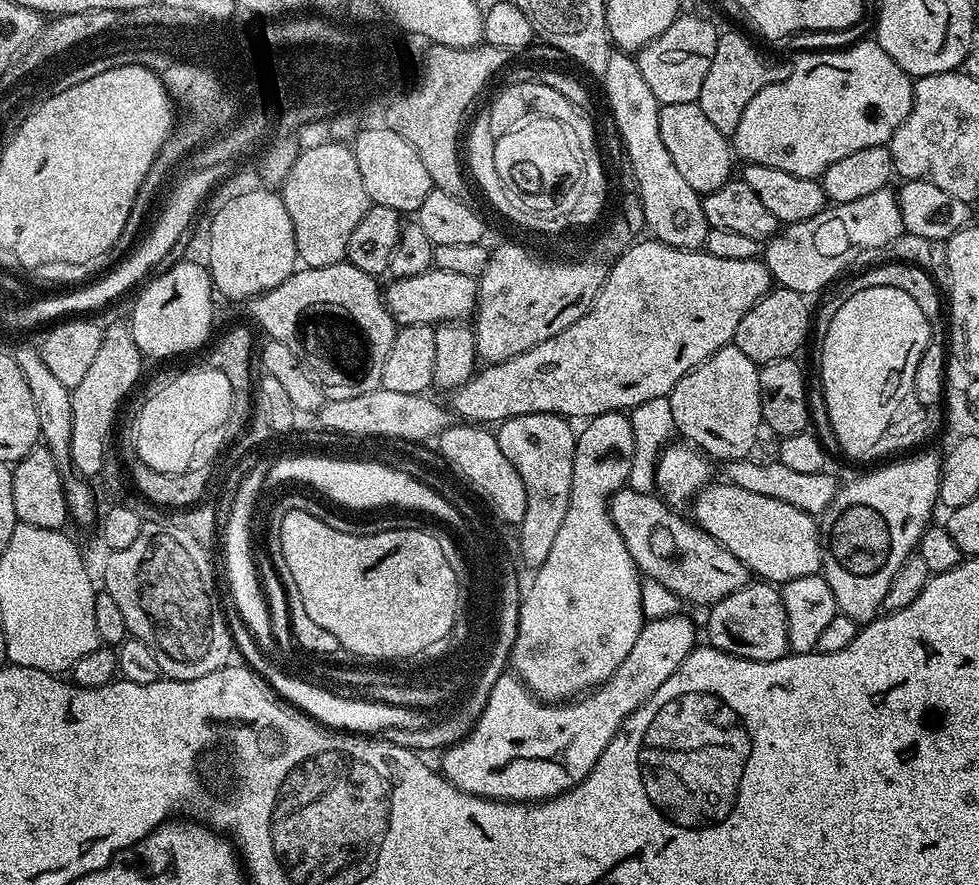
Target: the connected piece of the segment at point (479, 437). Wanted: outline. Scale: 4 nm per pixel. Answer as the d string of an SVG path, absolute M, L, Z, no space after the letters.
M453 422L440 433L438 443L441 454L448 459L449 466L453 468L451 471L465 485L476 486L479 493L489 495L497 504L500 515L517 520L519 524L522 518L526 518L526 486L522 486L518 470L510 466L510 458L506 458L506 454L498 450L495 435L487 427L471 422Z

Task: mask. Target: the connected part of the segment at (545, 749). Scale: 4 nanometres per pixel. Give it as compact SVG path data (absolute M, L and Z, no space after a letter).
M684 614L663 616L658 620L648 620L634 642L634 650L622 658L622 666L605 684L591 692L567 702L542 702L533 696L531 690L515 674L501 674L494 688L490 690L485 708L475 720L472 731L455 744L445 747L444 757L438 764L445 780L449 780L461 792L481 796L483 800L503 800L505 802L543 802L554 796L561 796L571 788L577 788L590 774L598 758L616 733L624 727L624 721L634 710L638 710L649 698L682 666L682 662L697 647L696 628Z

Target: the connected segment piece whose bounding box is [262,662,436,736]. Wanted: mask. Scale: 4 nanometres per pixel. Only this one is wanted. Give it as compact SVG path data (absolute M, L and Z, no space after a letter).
M270 663L264 670L263 679L268 687L272 688L279 696L283 697L293 707L306 713L324 727L335 728L337 731L346 731L357 735L384 734L388 729L406 730L408 732L423 733L436 723L435 713L431 709L418 709L408 706L392 706L370 698L356 700L336 694L329 687L319 683L308 683L307 680L292 678L284 673L282 668L275 663Z

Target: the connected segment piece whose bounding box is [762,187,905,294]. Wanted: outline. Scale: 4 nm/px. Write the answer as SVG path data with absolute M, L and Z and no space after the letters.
M891 187L874 190L855 202L826 206L814 218L781 227L762 248L773 281L801 294L820 292L855 256L884 248L905 235L897 193Z

